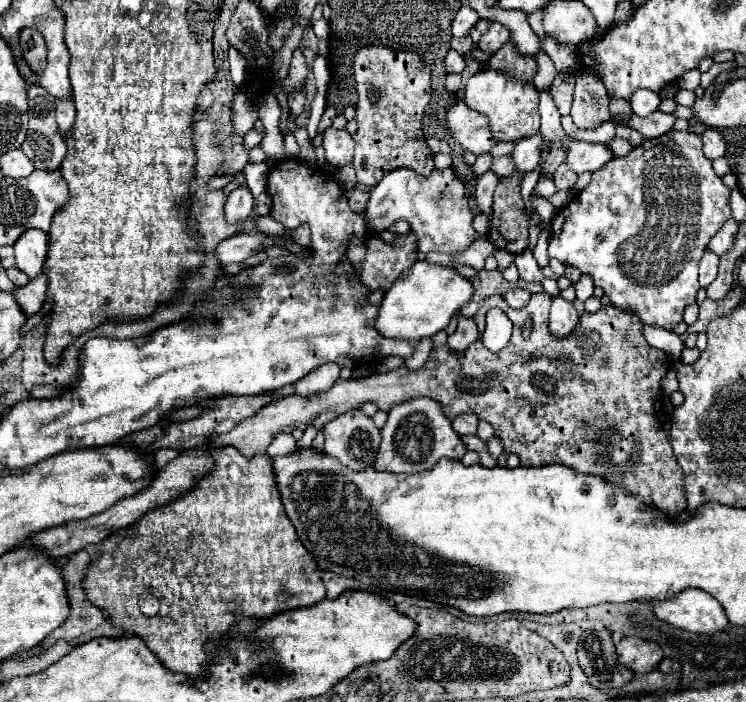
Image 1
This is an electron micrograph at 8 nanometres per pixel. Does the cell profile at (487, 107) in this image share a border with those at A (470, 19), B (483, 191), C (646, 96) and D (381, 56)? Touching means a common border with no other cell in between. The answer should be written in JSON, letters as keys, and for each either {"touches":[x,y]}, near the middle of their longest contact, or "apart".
{"A":"apart","B":"apart","C":"apart","D":"apart"}

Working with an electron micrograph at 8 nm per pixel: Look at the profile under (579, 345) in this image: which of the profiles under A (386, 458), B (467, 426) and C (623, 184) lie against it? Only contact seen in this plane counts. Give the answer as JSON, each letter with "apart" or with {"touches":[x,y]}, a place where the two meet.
{"A":{"touches":[427,397]},"B":{"touches":[467,412]},"C":{"touches":[639,317]}}

